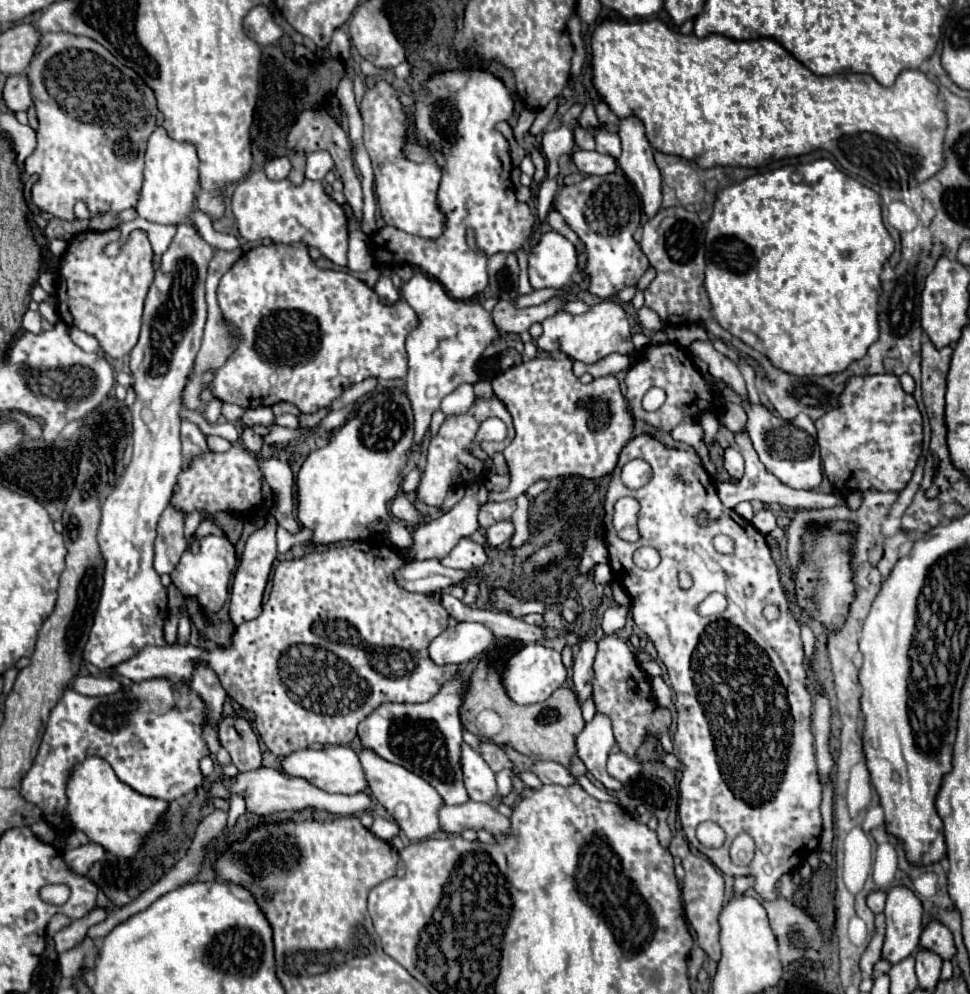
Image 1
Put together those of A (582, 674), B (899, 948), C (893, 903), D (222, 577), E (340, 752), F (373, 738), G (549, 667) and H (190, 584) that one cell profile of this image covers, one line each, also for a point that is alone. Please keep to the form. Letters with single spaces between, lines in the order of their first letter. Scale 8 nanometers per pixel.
A
B C
D H
E
F
G

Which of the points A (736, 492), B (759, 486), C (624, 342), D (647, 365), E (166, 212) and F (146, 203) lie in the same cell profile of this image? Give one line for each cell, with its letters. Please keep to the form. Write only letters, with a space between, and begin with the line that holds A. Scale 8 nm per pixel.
A B
C
D
E F

